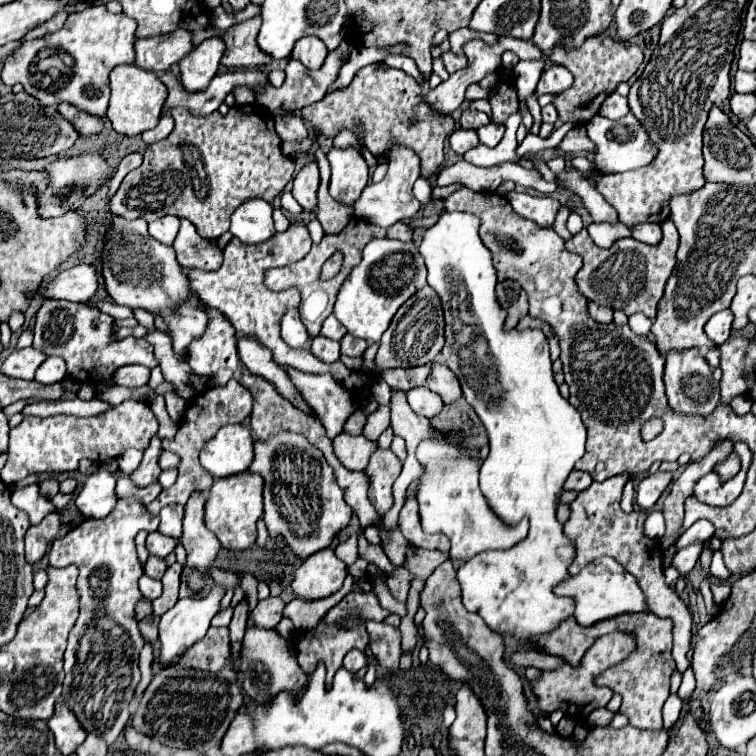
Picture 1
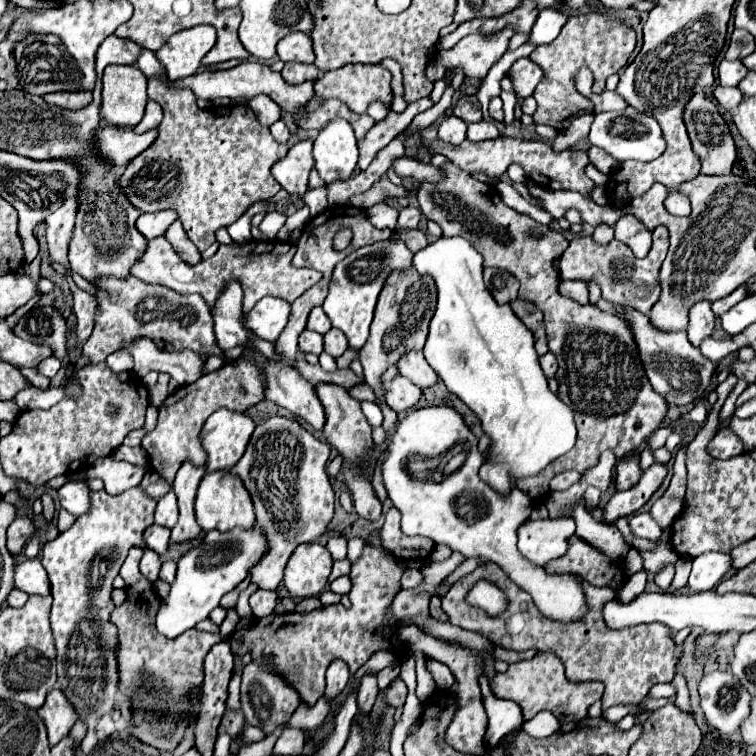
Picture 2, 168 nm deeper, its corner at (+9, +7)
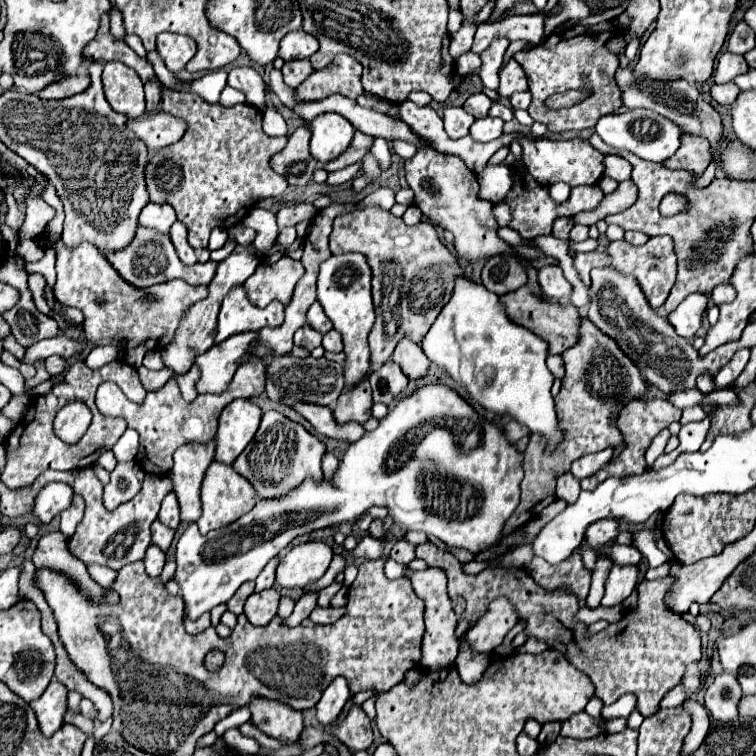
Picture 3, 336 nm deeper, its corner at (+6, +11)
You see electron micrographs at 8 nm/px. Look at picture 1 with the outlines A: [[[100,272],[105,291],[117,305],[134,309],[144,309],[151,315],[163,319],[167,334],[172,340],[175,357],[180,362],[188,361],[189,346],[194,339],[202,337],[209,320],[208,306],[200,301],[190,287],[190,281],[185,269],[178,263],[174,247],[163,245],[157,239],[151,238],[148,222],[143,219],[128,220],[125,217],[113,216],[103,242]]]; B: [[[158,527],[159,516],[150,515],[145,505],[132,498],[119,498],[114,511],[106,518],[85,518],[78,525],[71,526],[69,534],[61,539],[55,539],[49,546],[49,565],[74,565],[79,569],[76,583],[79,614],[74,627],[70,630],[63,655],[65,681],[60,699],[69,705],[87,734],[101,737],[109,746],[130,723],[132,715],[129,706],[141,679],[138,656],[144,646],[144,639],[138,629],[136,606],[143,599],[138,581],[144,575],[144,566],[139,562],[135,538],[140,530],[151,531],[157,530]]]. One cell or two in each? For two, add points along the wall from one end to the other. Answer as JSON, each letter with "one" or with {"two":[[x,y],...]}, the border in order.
{"A":"one","B":"one"}

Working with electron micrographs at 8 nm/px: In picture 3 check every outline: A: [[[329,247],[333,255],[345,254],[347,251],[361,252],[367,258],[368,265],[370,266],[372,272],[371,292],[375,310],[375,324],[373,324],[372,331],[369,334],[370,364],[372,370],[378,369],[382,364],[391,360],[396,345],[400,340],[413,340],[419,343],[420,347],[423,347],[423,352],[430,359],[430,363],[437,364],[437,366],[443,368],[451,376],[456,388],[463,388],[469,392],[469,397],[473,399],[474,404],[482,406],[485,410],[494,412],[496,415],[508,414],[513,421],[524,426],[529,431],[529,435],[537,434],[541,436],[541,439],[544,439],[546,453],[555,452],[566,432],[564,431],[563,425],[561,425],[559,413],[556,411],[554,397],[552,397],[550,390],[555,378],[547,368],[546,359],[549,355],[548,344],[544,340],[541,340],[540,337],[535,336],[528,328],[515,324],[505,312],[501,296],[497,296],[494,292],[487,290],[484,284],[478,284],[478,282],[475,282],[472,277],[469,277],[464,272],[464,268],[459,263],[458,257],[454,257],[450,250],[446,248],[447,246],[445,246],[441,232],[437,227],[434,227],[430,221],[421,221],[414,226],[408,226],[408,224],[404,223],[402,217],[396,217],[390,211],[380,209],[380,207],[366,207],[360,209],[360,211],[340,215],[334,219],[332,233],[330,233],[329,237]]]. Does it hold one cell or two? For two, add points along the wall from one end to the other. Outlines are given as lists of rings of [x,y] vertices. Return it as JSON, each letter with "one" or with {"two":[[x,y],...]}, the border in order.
{"A":{"two":[[463,272],[457,274],[452,279],[452,289],[447,301],[419,343]]}}

